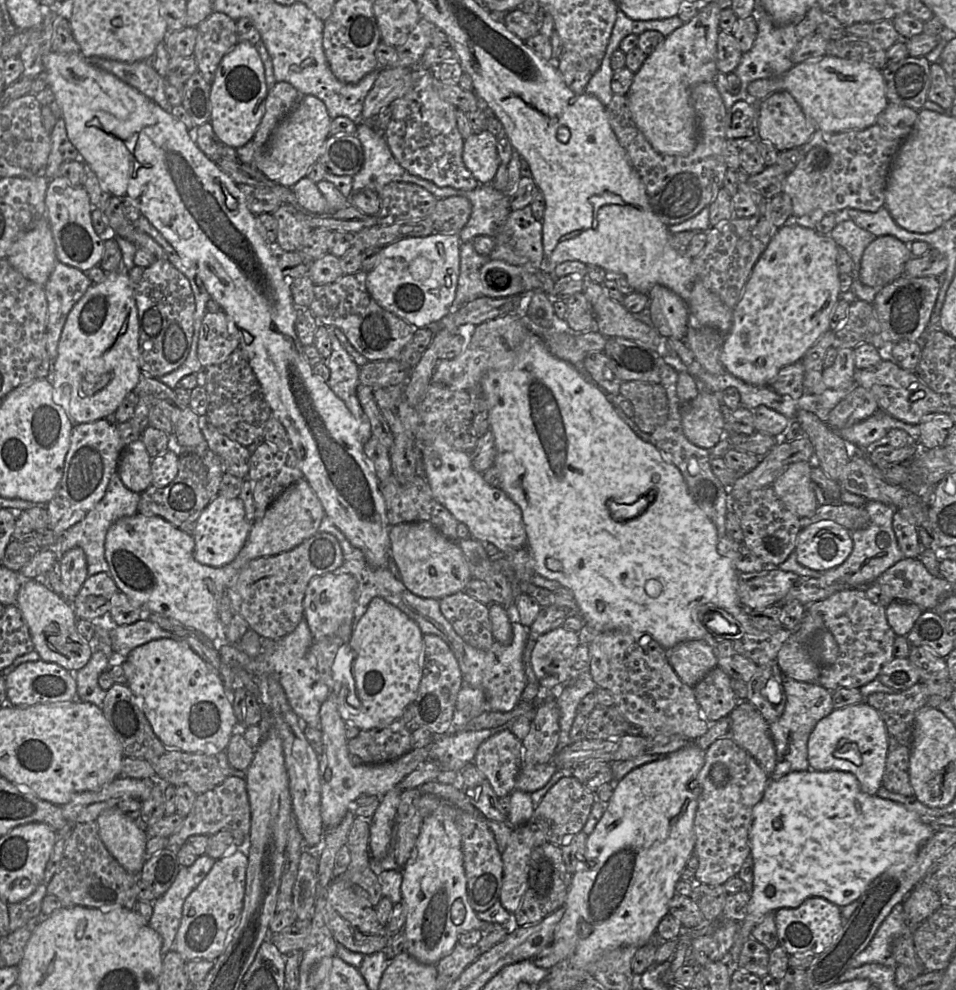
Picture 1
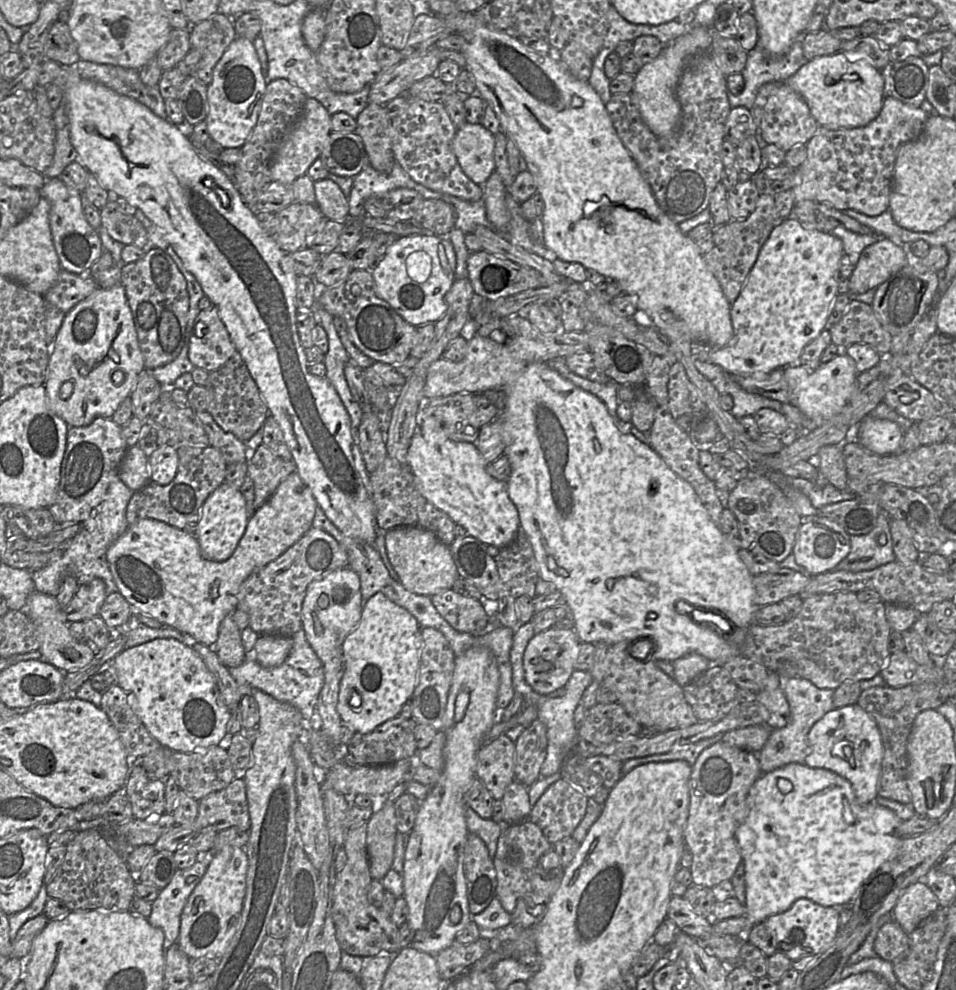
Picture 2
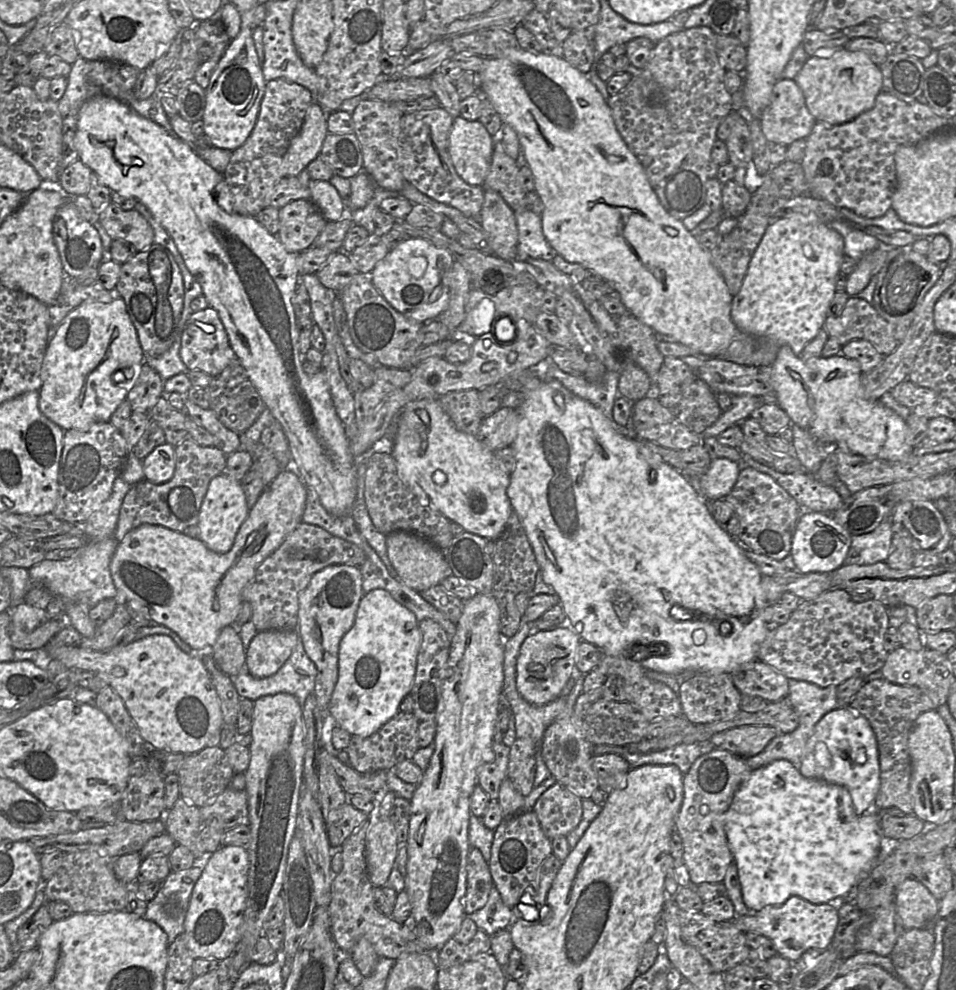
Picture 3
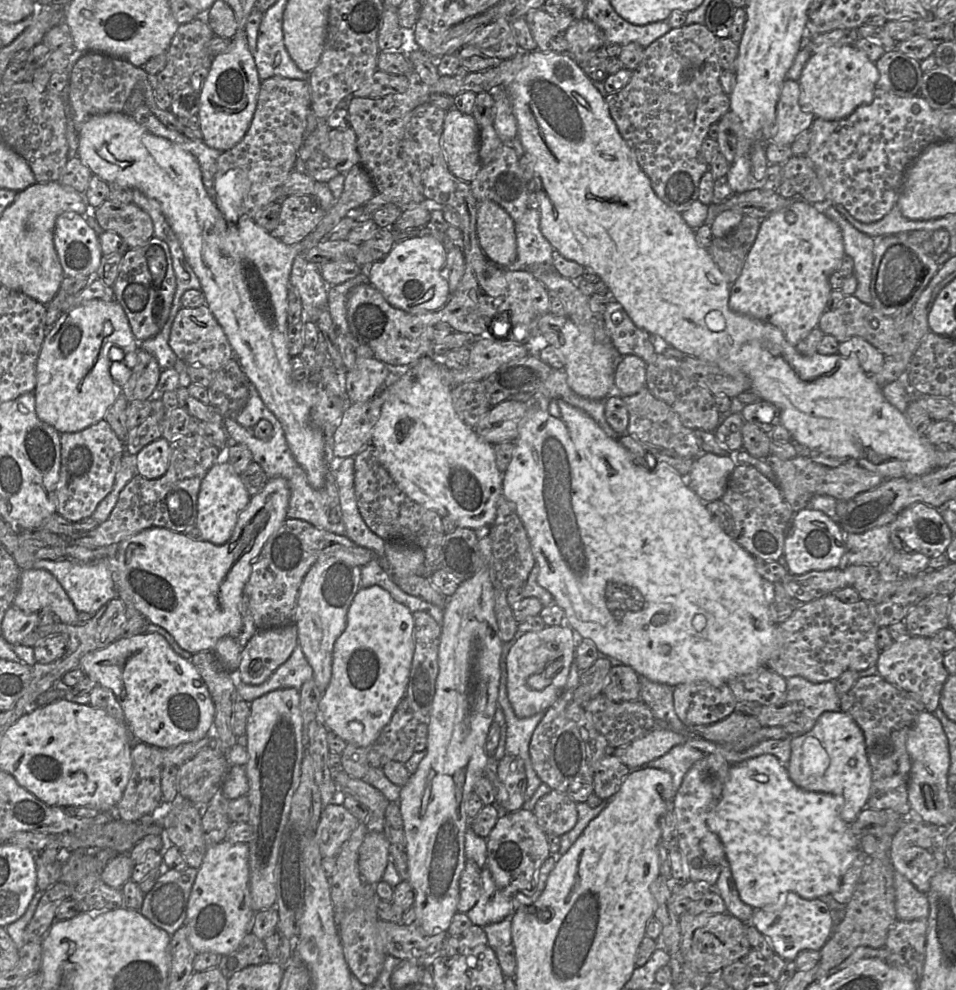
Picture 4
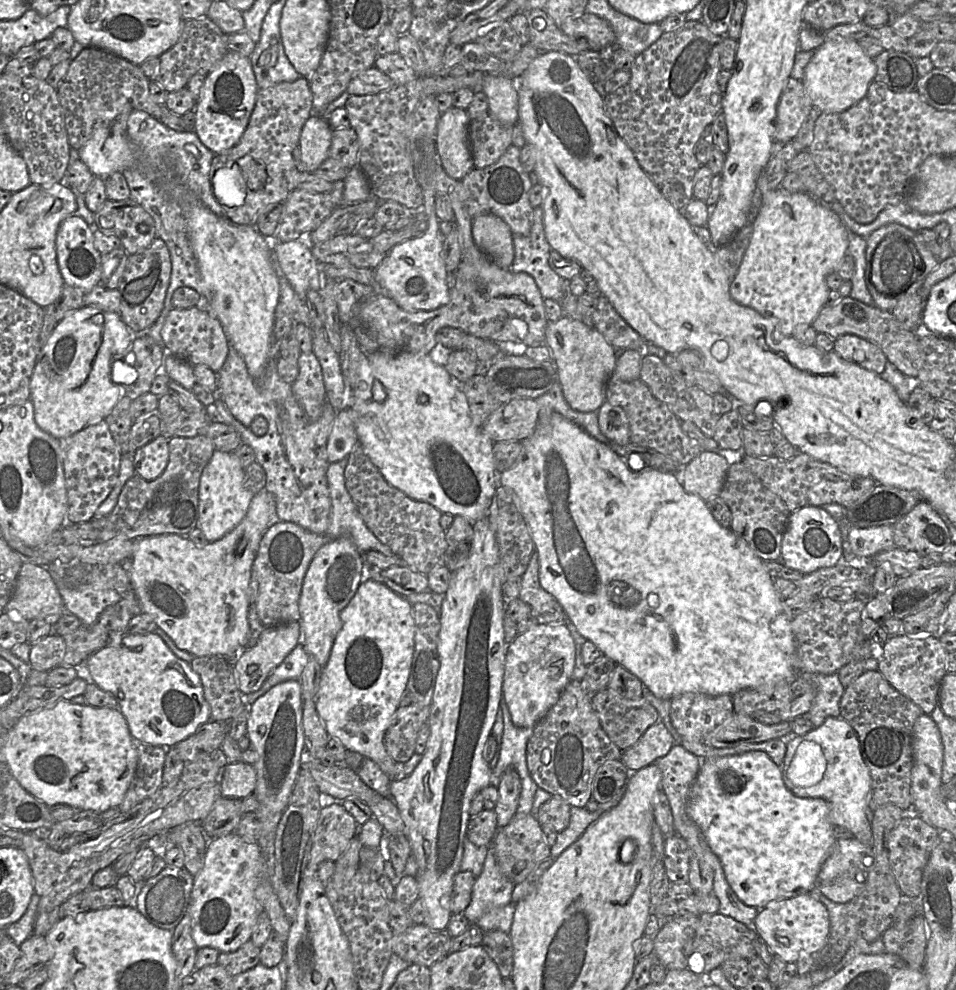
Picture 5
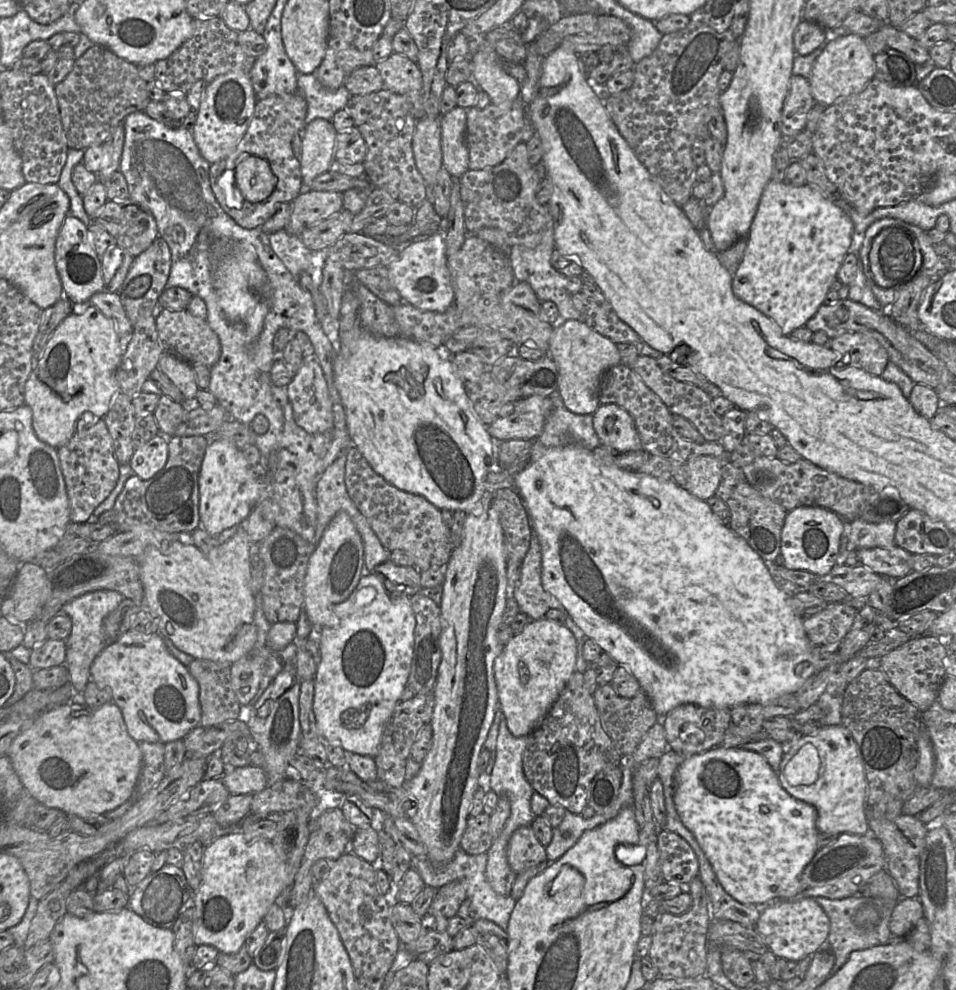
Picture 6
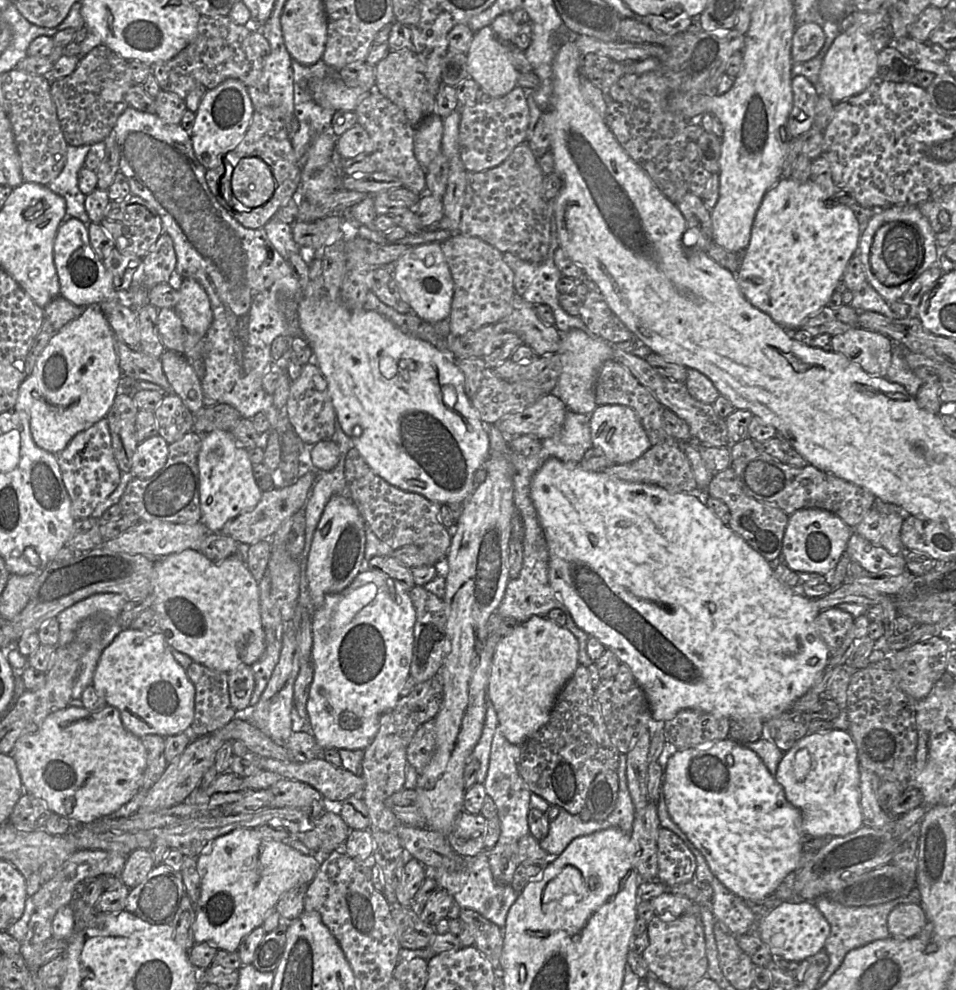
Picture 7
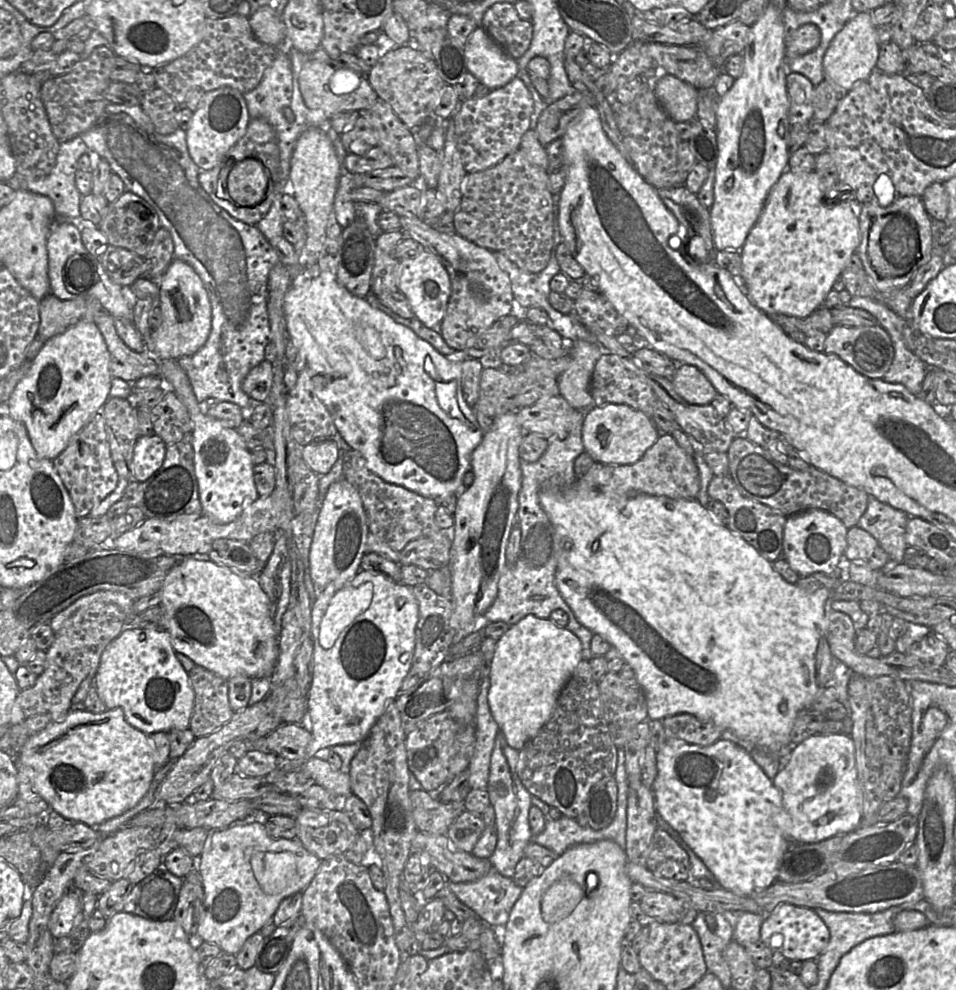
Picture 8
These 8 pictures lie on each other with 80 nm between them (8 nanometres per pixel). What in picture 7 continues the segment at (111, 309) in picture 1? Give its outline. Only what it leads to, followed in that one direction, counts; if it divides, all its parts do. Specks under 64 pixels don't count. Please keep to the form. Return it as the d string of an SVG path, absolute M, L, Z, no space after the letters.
M91 304L50 339L33 372L20 385L14 410L28 413L35 444L57 454L76 434L107 416L121 377L115 332L100 304Z

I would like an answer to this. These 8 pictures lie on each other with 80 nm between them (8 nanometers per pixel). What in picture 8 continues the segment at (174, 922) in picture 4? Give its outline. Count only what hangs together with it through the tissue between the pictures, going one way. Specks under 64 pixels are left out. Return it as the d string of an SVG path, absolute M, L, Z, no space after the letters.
M161 865L134 884L122 911L152 921L171 920L182 883L183 878L175 876Z

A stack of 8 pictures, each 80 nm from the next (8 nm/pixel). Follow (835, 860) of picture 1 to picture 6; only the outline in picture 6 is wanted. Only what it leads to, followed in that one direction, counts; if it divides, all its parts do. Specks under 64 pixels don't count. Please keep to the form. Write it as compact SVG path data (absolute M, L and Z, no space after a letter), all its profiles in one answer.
M717 746L685 756L675 775L674 804L722 887L735 900L743 904L768 905L773 900L798 898L802 872L818 850L817 811L786 792L761 754L742 747Z

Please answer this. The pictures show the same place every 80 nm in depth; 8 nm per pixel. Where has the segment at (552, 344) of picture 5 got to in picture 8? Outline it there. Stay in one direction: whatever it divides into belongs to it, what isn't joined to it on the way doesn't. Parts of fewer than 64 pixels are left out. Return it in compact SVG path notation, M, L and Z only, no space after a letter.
M577 340L571 344L573 347L571 364L558 378L559 396L574 409L589 411L596 407L590 386L595 364L603 353L597 345L585 340Z

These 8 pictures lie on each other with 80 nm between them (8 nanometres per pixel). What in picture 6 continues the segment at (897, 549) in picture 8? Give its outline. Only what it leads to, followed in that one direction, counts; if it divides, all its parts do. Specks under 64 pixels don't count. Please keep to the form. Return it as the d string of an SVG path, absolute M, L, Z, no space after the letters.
M856 519L849 527L849 542L854 545L854 550L868 549L868 548L881 548L893 549L896 547L895 532L897 522L883 522L883 523L868 523L861 519Z

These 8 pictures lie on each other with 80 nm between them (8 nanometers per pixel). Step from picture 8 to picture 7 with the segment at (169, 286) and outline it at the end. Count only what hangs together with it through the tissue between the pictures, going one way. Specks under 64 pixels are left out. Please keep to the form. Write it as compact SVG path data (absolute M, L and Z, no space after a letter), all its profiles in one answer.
M186 278L178 289L179 300L174 310L183 326L194 335L206 336L213 321L209 297L194 279Z

